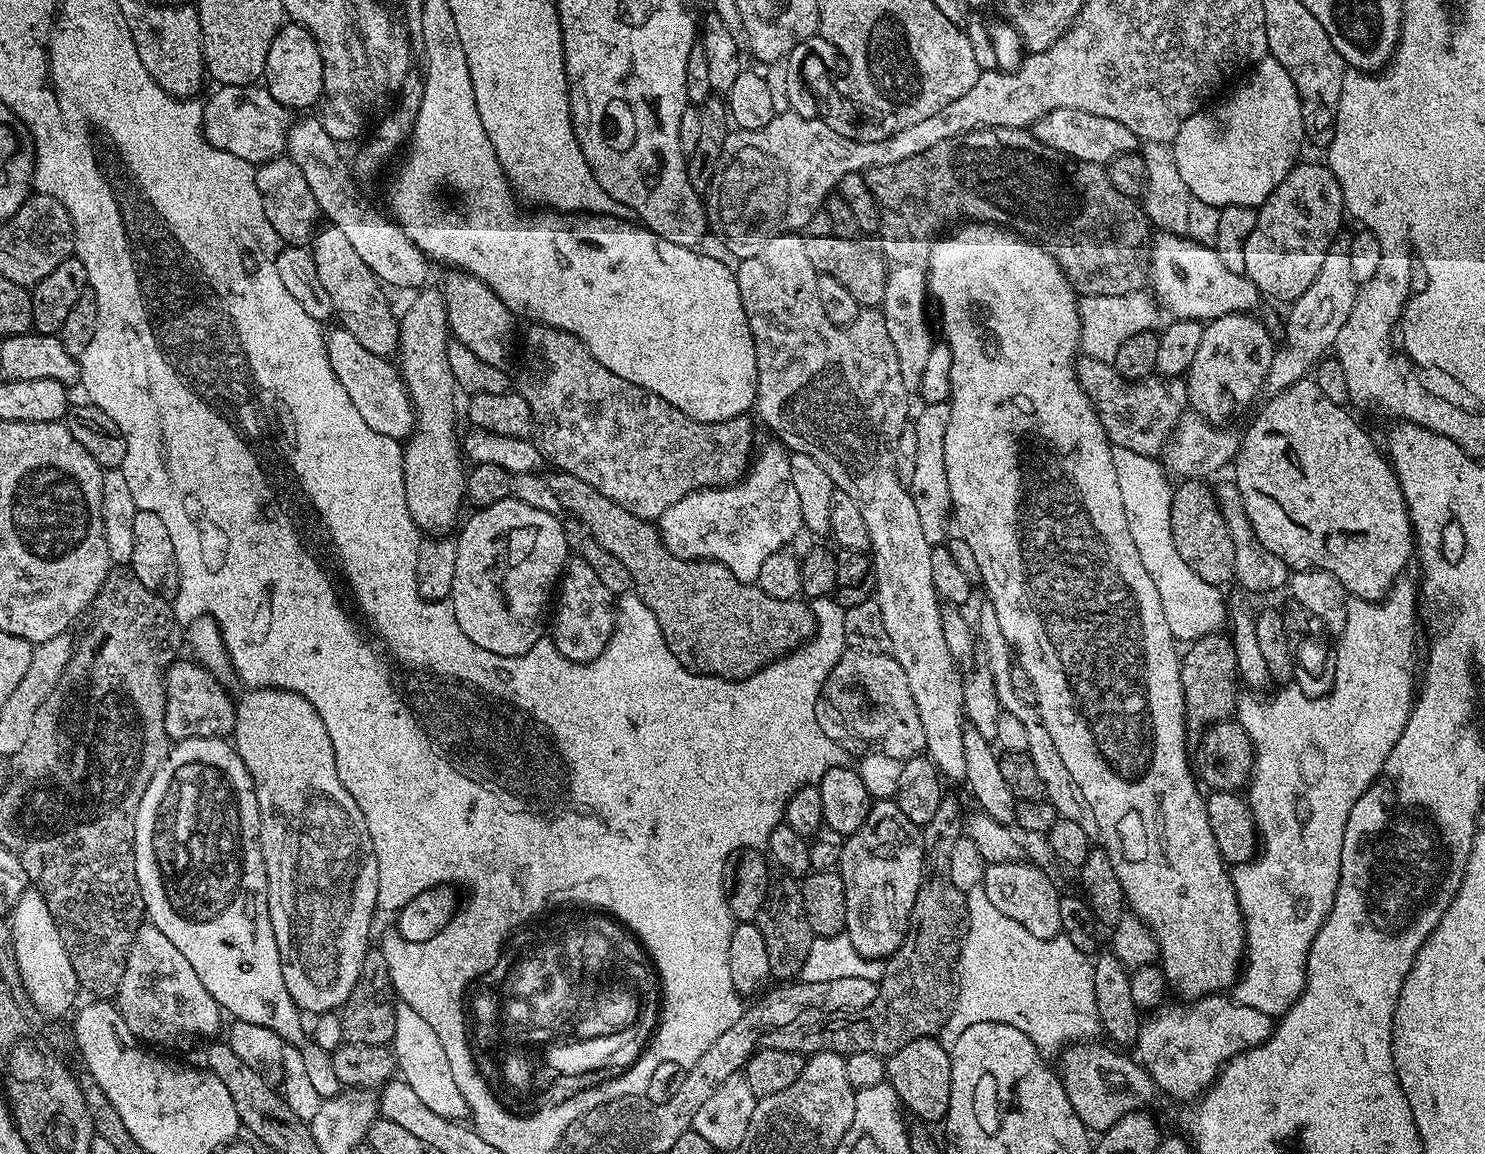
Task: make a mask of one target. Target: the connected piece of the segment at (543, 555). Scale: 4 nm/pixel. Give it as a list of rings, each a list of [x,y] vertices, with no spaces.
[[[515,498],[494,502],[494,506],[477,508],[471,514],[473,516],[465,522],[460,536],[455,537],[456,545],[458,546],[458,562],[454,562],[454,582],[452,583],[452,595],[450,597],[454,618],[458,618],[458,626],[462,630],[462,634],[466,634],[466,638],[470,638],[470,642],[482,646],[482,650],[490,650],[494,654],[502,654],[503,656],[521,656],[531,650],[545,635],[544,607],[547,606],[548,599],[550,599],[549,604],[553,599],[553,589],[557,587],[558,581],[563,577],[564,569],[570,559],[564,525],[559,519],[556,521],[557,517],[553,513],[538,510],[534,506],[526,506],[526,502]]]

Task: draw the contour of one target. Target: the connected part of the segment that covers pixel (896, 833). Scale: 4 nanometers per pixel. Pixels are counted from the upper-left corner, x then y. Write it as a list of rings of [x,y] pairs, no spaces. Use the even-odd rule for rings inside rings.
[[[895,799],[873,801],[866,822],[845,839],[838,871],[846,886],[844,932],[858,954],[887,961],[902,946],[914,898],[926,879],[921,827],[906,817]]]

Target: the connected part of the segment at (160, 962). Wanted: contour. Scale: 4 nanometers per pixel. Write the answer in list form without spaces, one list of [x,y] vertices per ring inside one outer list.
[[[150,922],[141,923],[140,929],[136,931],[136,937],[132,939],[132,945],[128,947],[128,961],[124,967],[124,973],[119,984],[115,985],[114,1003],[116,1009],[122,1014],[126,1026],[136,1035],[141,1042],[148,1040],[160,1040],[163,1036],[169,1036],[176,1040],[179,1036],[212,1036],[220,1028],[220,1016],[222,1009],[220,1003],[202,986],[198,974],[194,974],[194,966],[186,962],[182,950],[162,934]]]

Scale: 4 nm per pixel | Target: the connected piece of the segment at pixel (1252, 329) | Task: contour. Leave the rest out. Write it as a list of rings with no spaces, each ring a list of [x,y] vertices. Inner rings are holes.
[[[1231,312],[1204,324],[1202,343],[1194,350],[1194,362],[1187,370],[1186,383],[1191,411],[1211,424],[1223,425],[1239,404],[1248,404],[1252,396],[1261,395],[1278,344],[1272,341],[1267,326],[1256,318],[1246,312]]]

